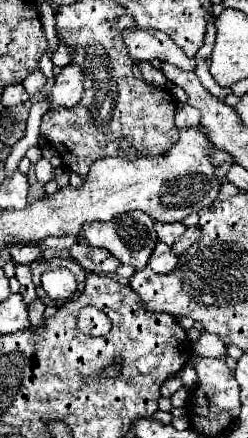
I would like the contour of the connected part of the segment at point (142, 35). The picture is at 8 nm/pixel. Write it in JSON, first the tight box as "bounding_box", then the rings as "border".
{"bounding_box":[123,28,195,70],"border":[[[129,28],[127,32],[123,32],[123,42],[129,50],[131,60],[151,62],[153,58],[157,58],[157,60],[167,60],[169,64],[183,70],[195,68],[195,60],[187,58],[185,52],[171,38],[165,36],[165,32],[149,28]]]}

